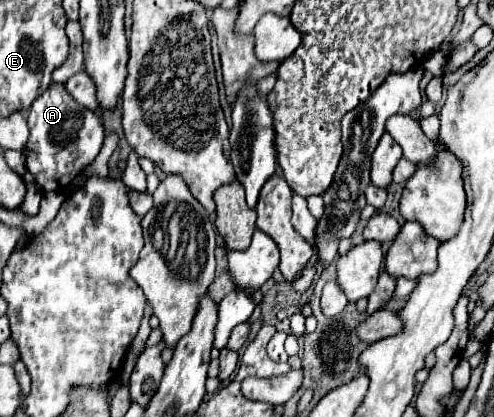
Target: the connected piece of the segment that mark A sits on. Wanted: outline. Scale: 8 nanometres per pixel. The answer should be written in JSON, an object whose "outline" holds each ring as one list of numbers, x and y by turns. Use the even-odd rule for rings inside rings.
{"outline":[[50,84,50,88,34,100,28,114,30,138,24,148,26,168,36,178,42,192,58,192,98,156,104,142,104,126,96,112,80,106,72,96,68,96,62,84]]}

